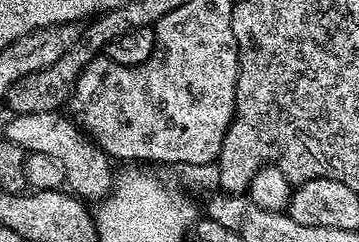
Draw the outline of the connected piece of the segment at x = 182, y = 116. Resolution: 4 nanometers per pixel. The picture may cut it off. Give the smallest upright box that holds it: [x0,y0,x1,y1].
[69,54,239,165]

